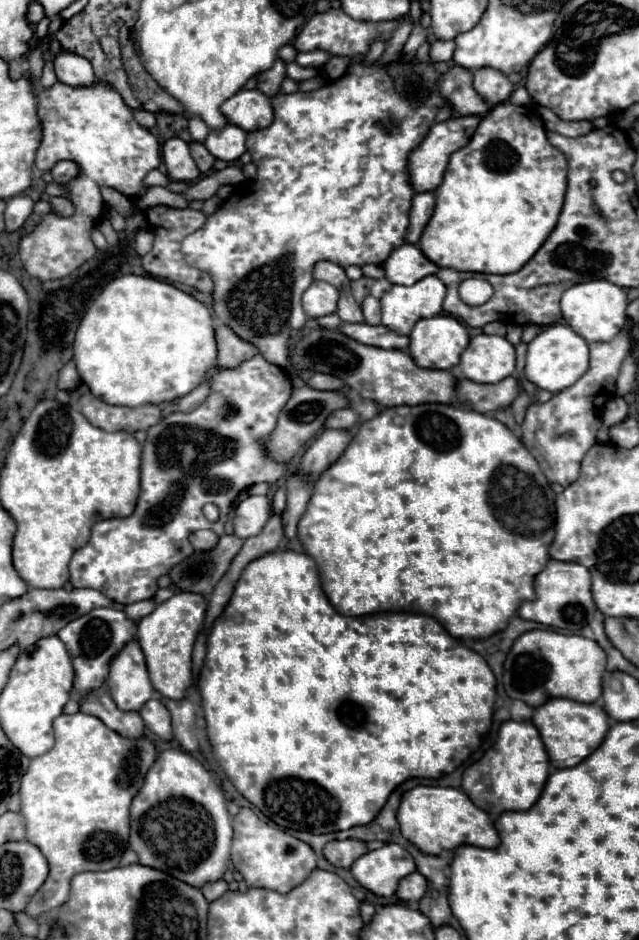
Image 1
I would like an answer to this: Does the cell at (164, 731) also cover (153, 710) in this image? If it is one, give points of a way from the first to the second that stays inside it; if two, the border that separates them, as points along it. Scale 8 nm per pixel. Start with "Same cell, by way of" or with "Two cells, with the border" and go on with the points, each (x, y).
Same cell, by way of (166, 718)

